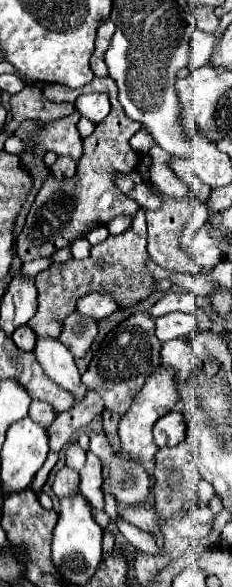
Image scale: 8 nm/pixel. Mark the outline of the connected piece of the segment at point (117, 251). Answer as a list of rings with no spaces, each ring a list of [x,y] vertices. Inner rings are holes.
[[[141,208],[133,218],[131,228],[119,236],[109,236],[105,242],[93,246],[91,258],[67,260],[63,264],[55,264],[53,268],[47,268],[47,270],[37,274],[35,282],[37,282],[37,290],[39,290],[39,308],[37,308],[37,314],[31,318],[31,322],[27,322],[27,326],[31,326],[37,336],[57,338],[59,332],[63,330],[65,316],[75,312],[77,300],[85,294],[91,294],[91,292],[111,294],[119,308],[135,306],[137,302],[141,302],[141,294],[135,292],[135,288],[129,280],[131,274],[135,274],[137,284],[143,284],[143,278],[149,276],[149,286],[147,286],[147,292],[143,292],[143,300],[155,292],[157,278],[147,268],[147,258],[149,258],[149,252],[147,252],[147,218],[145,218],[145,208]],[[99,258],[105,260],[105,268],[101,272],[95,272],[93,262],[97,262]]]

